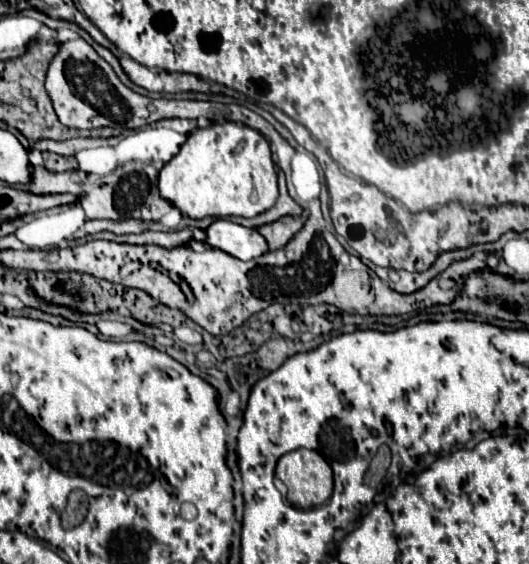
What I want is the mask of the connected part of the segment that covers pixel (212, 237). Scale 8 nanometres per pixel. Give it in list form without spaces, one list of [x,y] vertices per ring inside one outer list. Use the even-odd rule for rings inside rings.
[[[215,220],[207,228],[209,244],[239,260],[253,260],[269,250],[267,240],[255,228],[245,228],[229,220]]]

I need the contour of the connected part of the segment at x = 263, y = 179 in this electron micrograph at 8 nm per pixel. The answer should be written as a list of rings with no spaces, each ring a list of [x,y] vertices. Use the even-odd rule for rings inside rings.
[[[233,122],[197,128],[189,134],[179,154],[159,172],[159,194],[193,220],[209,216],[253,218],[269,210],[279,196],[269,144],[259,132]]]

